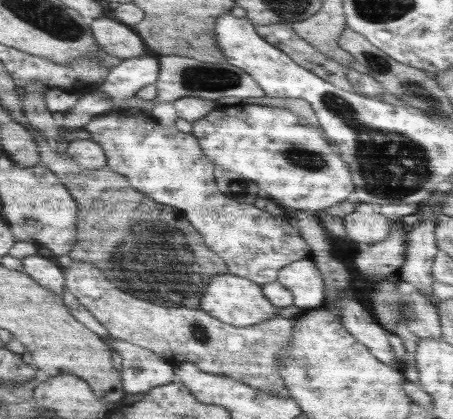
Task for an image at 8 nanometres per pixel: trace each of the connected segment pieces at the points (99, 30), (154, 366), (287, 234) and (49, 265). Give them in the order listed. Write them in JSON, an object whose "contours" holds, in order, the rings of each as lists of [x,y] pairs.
{"contours":[[[[105,16],[91,22],[92,36],[104,52],[122,60],[150,53],[141,36],[130,25]]],[[[110,338],[110,347],[117,352],[122,360],[120,363],[124,398],[148,392],[151,388],[169,384],[174,381],[174,363],[163,359],[155,352]]],[[[121,111],[100,114],[100,116],[92,117],[89,122],[90,124],[85,126],[84,134],[81,136],[90,136],[94,142],[102,146],[110,171],[126,176],[128,182],[136,190],[148,194],[152,200],[184,211],[185,220],[200,232],[205,245],[224,259],[228,273],[265,285],[277,280],[280,268],[307,258],[310,254],[309,244],[297,233],[296,227],[290,225],[288,219],[272,216],[253,204],[239,203],[218,190],[213,177],[215,165],[200,152],[198,139],[194,138],[192,133],[178,131],[176,125],[166,128],[150,115],[132,116],[125,115]]],[[[38,254],[25,256],[22,260],[23,272],[28,276],[38,278],[42,286],[61,294],[65,288],[65,276],[63,267],[56,265]]]]}

